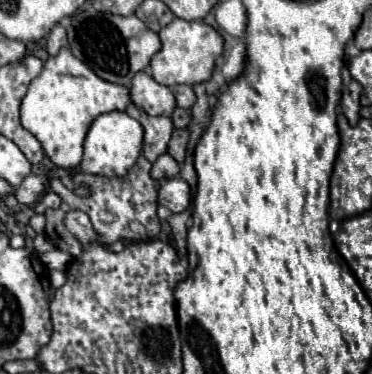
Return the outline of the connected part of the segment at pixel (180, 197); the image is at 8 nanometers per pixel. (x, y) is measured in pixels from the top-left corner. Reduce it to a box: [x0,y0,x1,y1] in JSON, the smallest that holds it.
[158,177,190,213]

